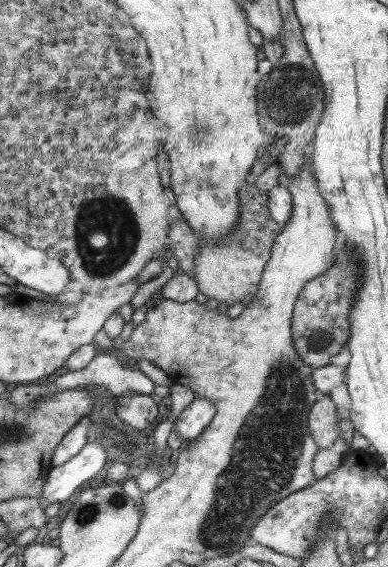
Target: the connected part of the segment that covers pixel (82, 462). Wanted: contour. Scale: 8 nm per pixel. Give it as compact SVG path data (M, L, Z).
M100 442L84 444L76 456L60 466L51 467L38 496L40 502L48 505L68 500L76 492L75 488L97 482L107 466L106 453Z

